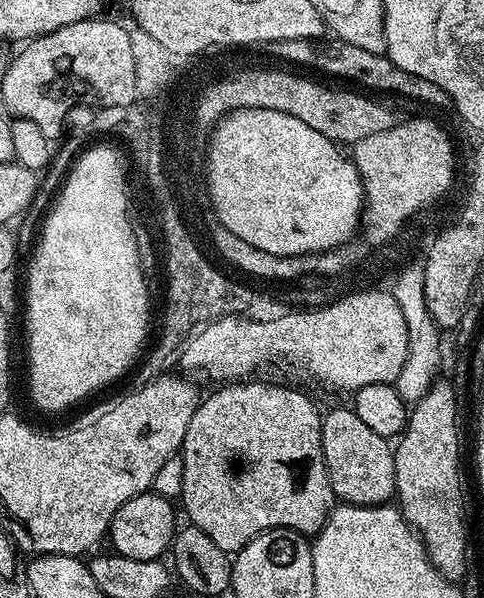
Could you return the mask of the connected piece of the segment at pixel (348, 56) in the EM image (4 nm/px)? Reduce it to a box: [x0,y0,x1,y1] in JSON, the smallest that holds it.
[268,38,450,108]

